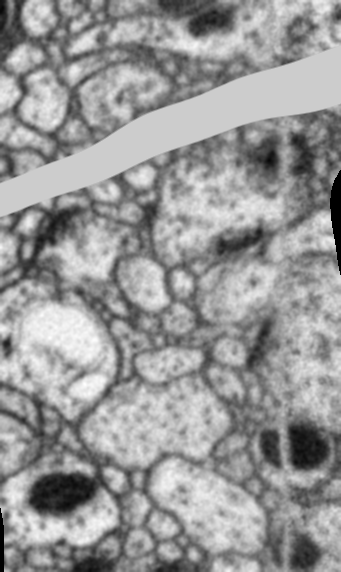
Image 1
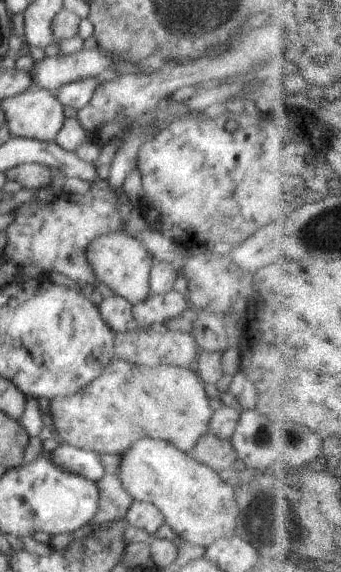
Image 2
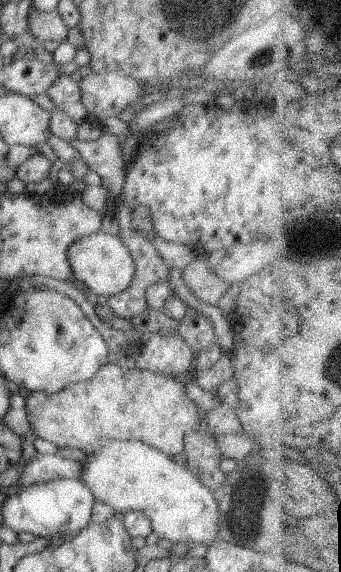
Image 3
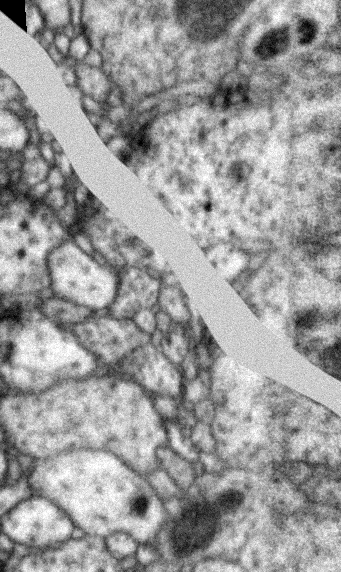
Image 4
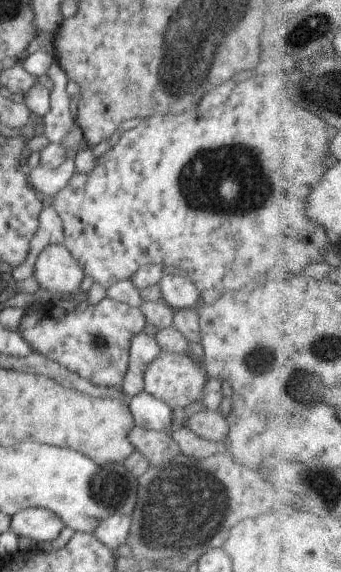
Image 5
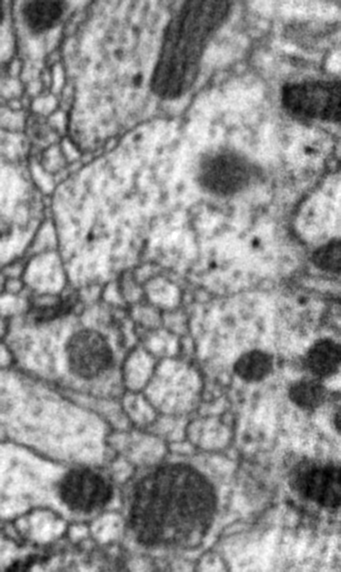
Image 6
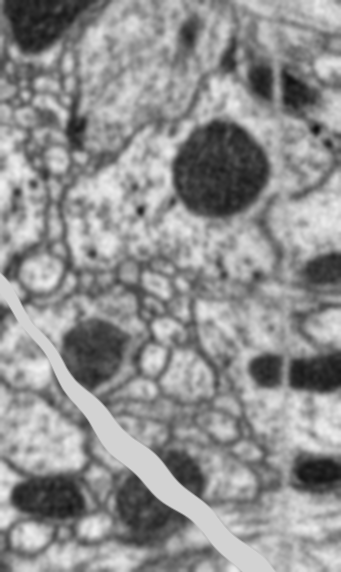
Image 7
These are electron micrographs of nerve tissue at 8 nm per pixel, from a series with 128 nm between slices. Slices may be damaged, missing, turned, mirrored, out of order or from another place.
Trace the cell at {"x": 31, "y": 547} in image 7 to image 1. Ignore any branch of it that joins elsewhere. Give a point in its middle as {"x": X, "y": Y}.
{"x": 59, "y": 498}

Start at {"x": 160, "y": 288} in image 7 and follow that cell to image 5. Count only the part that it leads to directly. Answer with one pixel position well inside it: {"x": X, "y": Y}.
{"x": 178, "y": 291}

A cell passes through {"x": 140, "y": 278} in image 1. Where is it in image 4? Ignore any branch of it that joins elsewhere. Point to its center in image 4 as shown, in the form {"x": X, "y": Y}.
{"x": 76, "y": 276}

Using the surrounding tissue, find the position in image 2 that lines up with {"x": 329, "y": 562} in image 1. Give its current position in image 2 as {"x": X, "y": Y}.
{"x": 321, "y": 541}

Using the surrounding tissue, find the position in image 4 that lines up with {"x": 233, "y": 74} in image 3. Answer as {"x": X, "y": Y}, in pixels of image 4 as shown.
{"x": 241, "y": 62}

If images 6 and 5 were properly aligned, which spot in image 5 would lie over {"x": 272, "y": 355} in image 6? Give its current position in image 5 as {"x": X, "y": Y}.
{"x": 275, "y": 356}

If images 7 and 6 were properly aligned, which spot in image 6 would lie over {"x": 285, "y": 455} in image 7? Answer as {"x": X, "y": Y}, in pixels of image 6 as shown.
{"x": 279, "y": 462}

